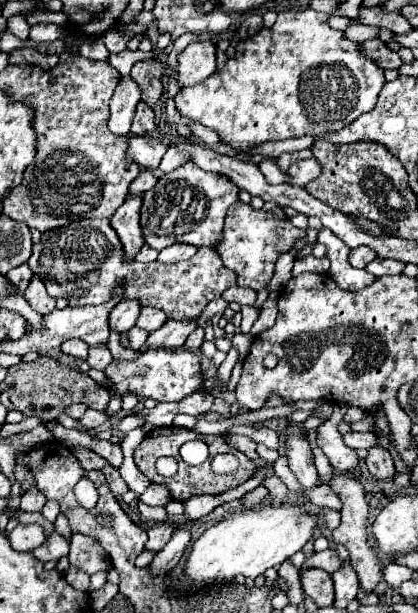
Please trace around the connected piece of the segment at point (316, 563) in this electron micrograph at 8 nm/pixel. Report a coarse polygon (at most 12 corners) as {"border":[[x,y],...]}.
{"border":[[333,548],[315,552],[303,568],[323,568],[333,574],[341,558]]}

